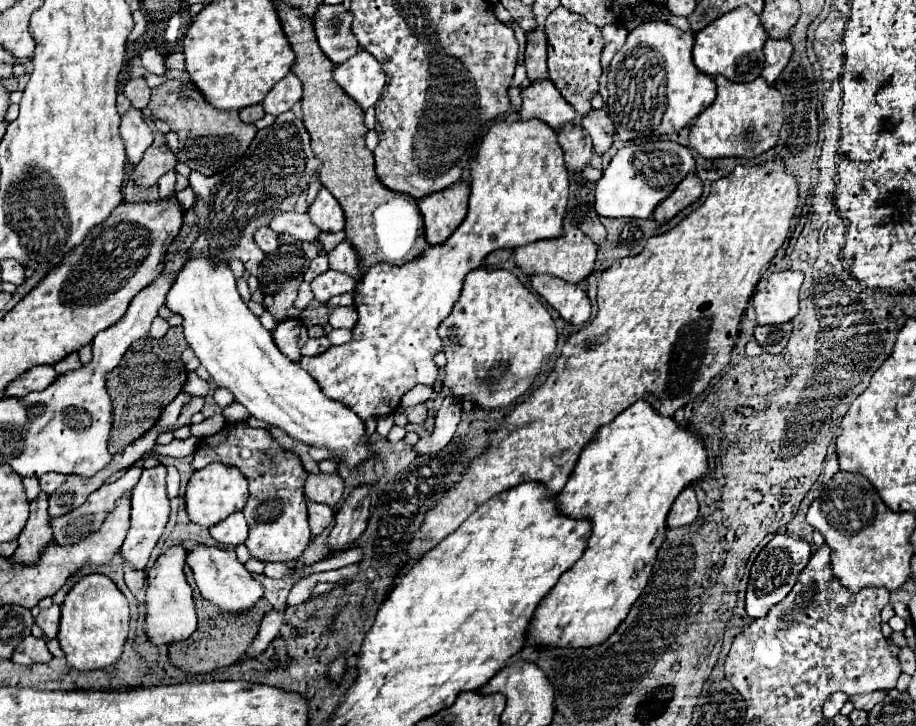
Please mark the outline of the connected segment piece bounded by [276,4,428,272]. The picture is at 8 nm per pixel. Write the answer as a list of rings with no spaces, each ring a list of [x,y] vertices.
[[[276,4],[276,12],[296,54],[292,72],[304,84],[304,126],[312,138],[314,156],[322,162],[318,168],[318,178],[334,194],[346,214],[344,232],[360,254],[362,272],[366,272],[376,262],[406,264],[414,260],[422,250],[428,248],[418,202],[412,200],[412,196],[392,192],[380,184],[374,172],[374,156],[364,144],[364,136],[368,132],[364,126],[364,110],[358,108],[358,104],[336,84],[332,76],[336,66],[320,50],[312,18],[286,4]]]

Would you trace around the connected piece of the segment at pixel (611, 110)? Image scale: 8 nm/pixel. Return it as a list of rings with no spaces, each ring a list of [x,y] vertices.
[[[650,20],[628,32],[624,46],[614,54],[608,74],[608,116],[616,124],[616,134],[626,144],[640,144],[658,140],[660,136],[682,130],[698,114],[702,114],[716,98],[716,84],[712,76],[702,74],[692,62],[694,32],[678,30],[668,22]]]

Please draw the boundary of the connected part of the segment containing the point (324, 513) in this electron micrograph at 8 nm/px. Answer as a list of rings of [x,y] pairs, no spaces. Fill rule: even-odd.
[[[308,502],[308,514],[310,514],[310,530],[312,530],[312,538],[320,536],[324,528],[328,528],[328,524],[334,518],[334,510],[328,508],[326,504],[312,504]]]

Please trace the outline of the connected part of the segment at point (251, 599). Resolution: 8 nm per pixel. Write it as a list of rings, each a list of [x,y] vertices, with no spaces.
[[[196,544],[194,548],[188,550],[186,564],[194,572],[194,578],[196,578],[196,584],[200,588],[202,598],[216,604],[218,608],[224,608],[224,610],[238,614],[238,612],[248,610],[254,602],[258,602],[262,598],[264,586],[256,578],[252,578],[252,574],[244,568],[244,564],[238,562],[236,554],[230,552],[230,550],[224,550],[224,548],[218,548],[218,546]]]

